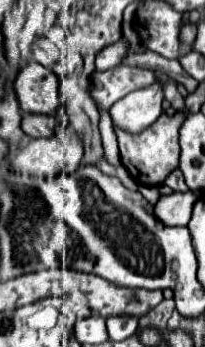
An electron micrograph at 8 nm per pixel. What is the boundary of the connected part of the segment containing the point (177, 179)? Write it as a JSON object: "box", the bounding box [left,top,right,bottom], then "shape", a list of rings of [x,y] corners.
{"box":[165,169,189,193],"shape":[[[173,169],[173,171],[167,175],[165,185],[169,185],[173,191],[181,191],[181,193],[189,191],[189,187],[185,185],[185,179],[183,179],[183,175],[181,175],[181,171],[179,171],[179,169]]]}

